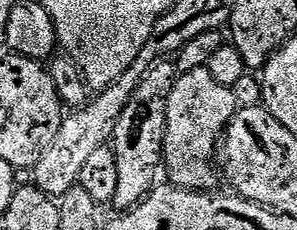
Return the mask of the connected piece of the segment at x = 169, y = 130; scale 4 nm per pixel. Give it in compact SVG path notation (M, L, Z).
M205 67L203 69L195 69L194 71L190 71L189 73L180 73L176 78L176 82L174 83L174 89L170 94L169 106L166 108L166 131L165 131L165 143L164 143L164 155L163 155L163 168L168 169L168 177L167 180L171 182L171 184L178 186L179 189L186 189L189 191L212 191L217 188L216 185L216 173L218 177L218 169L212 166L212 160L217 160L218 157L218 146L221 144L222 138L227 130L228 124L232 122L232 117L235 115L236 110L238 108L238 102L236 102L236 97L231 93L230 90L227 89L226 86L223 85L222 82L219 81L218 78L212 74L213 70L211 68Z

